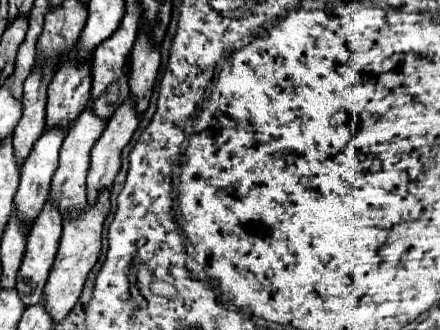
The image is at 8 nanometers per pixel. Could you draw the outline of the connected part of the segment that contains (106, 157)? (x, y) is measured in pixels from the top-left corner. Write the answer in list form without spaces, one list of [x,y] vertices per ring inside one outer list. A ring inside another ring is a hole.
[[[127,99],[109,119],[105,133],[91,149],[91,167],[87,173],[87,205],[97,203],[97,195],[103,189],[111,189],[115,175],[121,169],[121,151],[131,141],[139,117],[133,109],[133,101]]]

